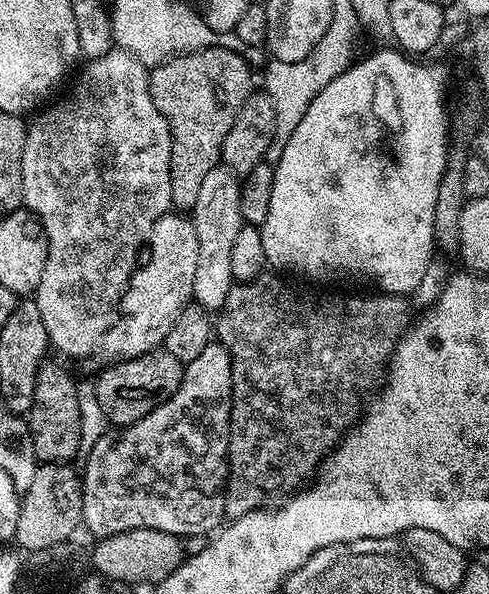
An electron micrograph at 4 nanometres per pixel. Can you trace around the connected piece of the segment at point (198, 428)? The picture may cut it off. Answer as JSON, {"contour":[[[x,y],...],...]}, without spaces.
{"contour":[[[213,340],[202,350],[201,356],[197,356],[197,360],[184,365],[181,384],[177,392],[165,400],[165,404],[153,408],[149,416],[131,426],[102,434],[97,444],[90,446],[86,451],[87,463],[83,470],[81,466],[81,481],[82,525],[85,530],[87,526],[92,539],[108,538],[133,528],[153,528],[157,532],[177,534],[184,539],[207,536],[220,529],[225,518],[223,488],[227,484],[232,392],[231,357],[218,340]]]}

